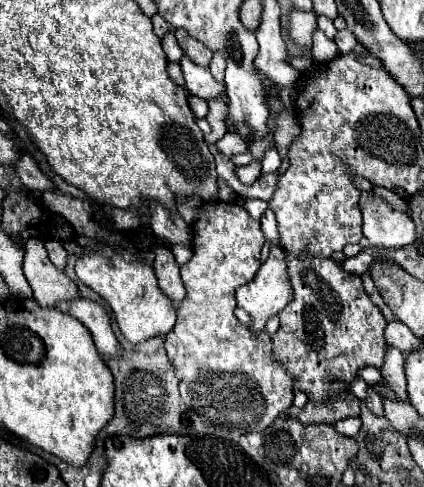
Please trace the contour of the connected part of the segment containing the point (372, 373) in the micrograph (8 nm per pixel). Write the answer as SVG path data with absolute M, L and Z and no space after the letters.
M364 366L364 368L360 368L360 370L358 370L358 378L362 378L366 384L384 382L384 378L382 378L380 370L378 370L378 368L374 368L374 366Z

